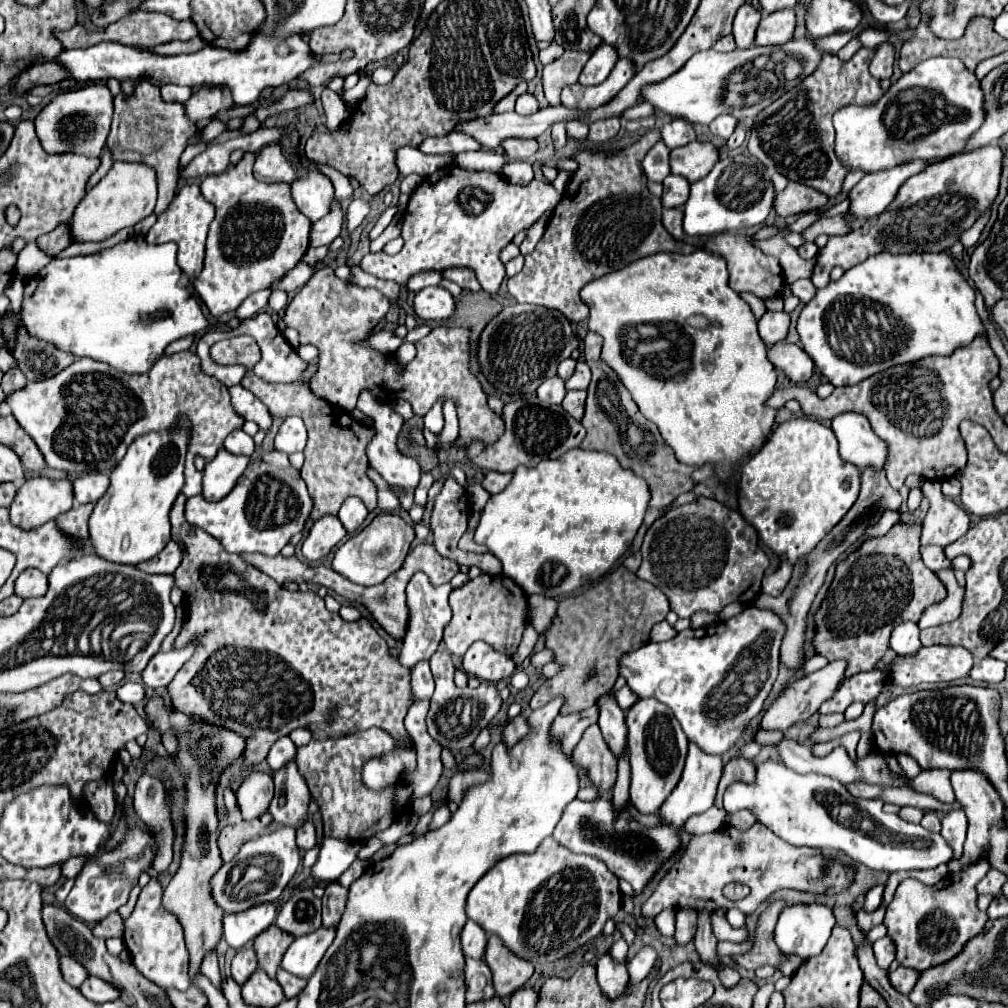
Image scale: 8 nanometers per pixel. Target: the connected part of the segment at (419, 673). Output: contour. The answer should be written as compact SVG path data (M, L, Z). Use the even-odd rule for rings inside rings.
M420 663L418 667L414 667L412 679L410 679L410 687L412 687L412 701L414 703L432 697L432 693L434 693L434 679L432 679L428 663Z

